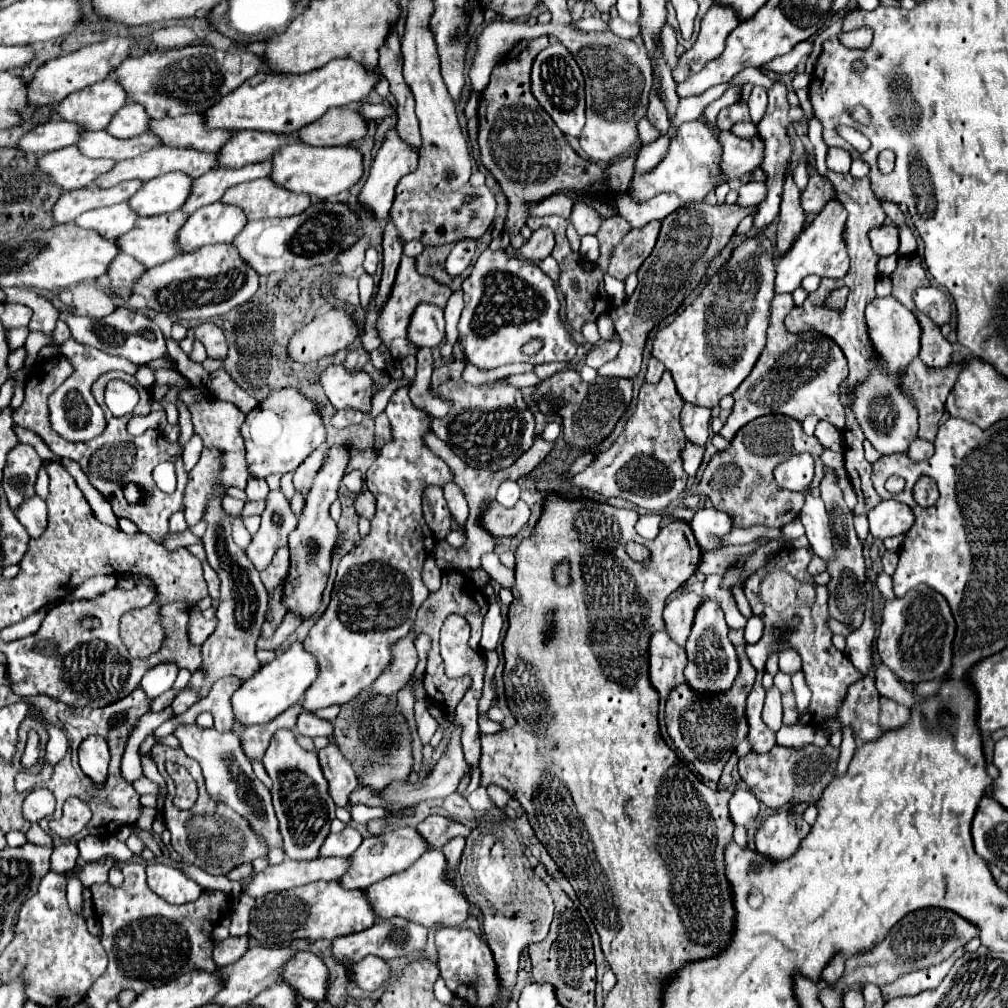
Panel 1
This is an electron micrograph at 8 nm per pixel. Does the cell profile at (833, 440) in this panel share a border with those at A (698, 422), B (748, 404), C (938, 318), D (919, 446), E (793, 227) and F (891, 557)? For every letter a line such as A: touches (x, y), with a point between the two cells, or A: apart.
A: apart
B: touches (831, 424)
C: apart
D: apart
E: apart
F: apart

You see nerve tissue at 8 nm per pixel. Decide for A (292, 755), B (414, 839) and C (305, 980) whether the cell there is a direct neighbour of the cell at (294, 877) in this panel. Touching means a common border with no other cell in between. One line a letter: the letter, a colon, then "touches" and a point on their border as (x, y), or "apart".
A: touches (301, 860)
B: touches (345, 870)
C: apart

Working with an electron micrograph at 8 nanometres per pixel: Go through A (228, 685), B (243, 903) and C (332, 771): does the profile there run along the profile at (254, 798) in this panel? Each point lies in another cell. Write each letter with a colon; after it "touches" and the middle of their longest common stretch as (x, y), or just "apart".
A: touches (223, 731)
B: apart
C: apart

